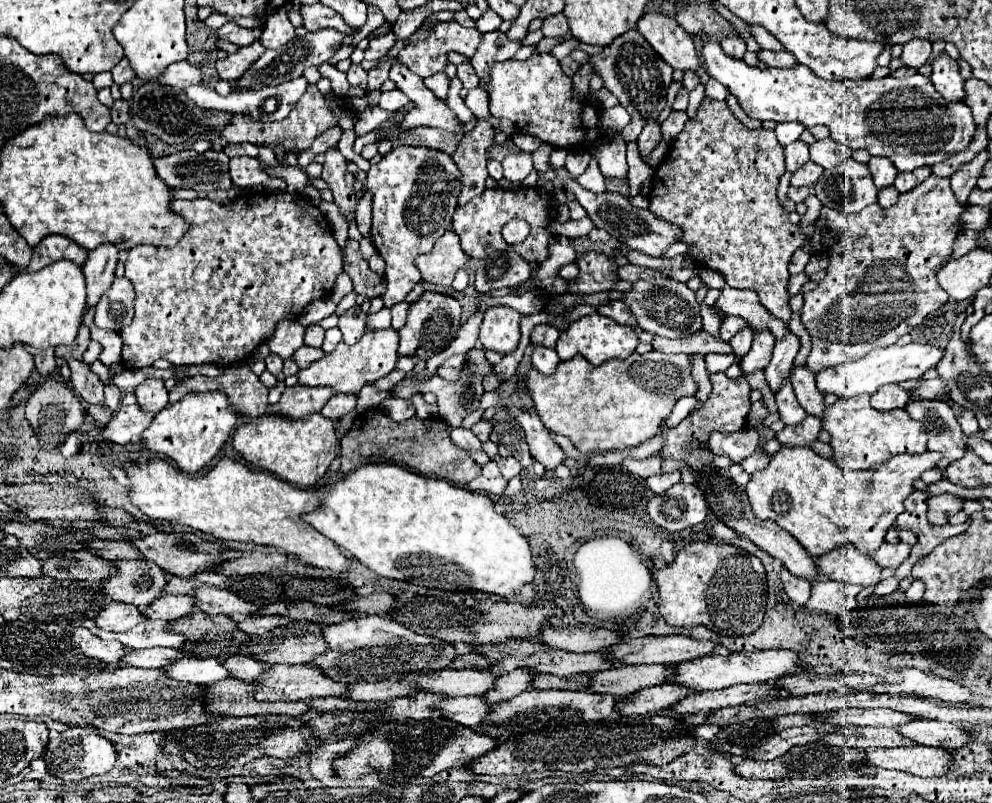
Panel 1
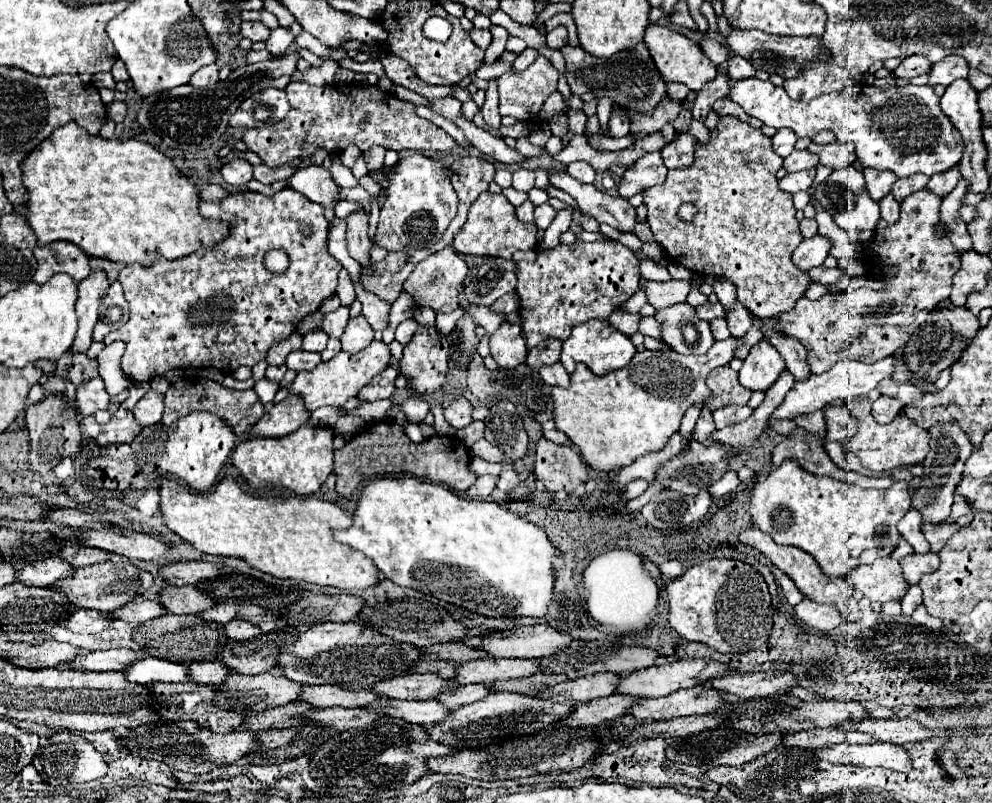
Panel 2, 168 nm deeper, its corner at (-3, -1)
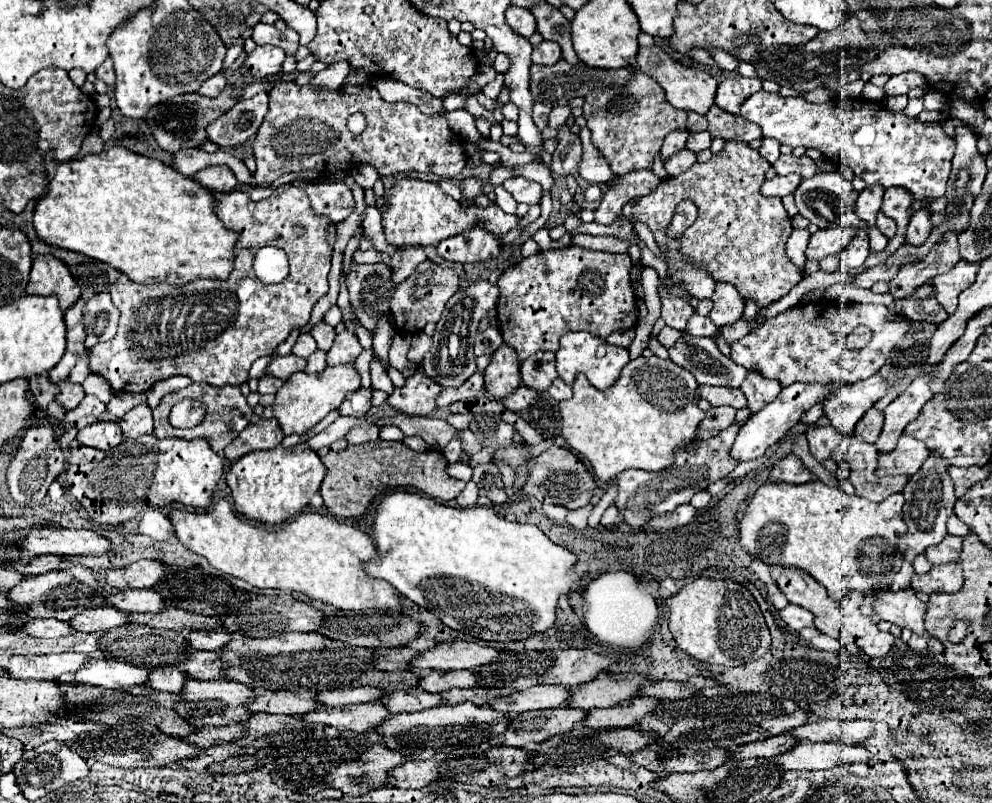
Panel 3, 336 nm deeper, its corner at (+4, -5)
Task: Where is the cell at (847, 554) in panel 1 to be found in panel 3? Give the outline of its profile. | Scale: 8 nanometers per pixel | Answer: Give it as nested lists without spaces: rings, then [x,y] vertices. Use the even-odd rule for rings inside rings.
[[[880,590],[874,600],[874,612],[900,628],[908,628],[916,634],[926,634],[924,628],[924,614],[926,604],[920,602],[914,590]]]

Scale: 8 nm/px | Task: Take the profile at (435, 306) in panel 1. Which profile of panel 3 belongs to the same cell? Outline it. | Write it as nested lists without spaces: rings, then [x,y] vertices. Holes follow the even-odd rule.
[[[416,368],[414,376],[406,378],[402,388],[396,388],[388,398],[388,406],[406,416],[428,416],[436,410],[436,398],[442,392],[438,384],[434,384],[420,368]]]

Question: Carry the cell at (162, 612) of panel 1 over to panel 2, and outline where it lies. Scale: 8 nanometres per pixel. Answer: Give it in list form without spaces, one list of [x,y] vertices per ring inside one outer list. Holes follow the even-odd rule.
[[[133,602],[133,604],[127,604],[125,608],[117,608],[117,612],[111,612],[113,618],[121,618],[133,626],[139,626],[139,624],[145,624],[149,620],[155,620],[159,616],[163,616],[167,610],[163,604],[159,602]]]

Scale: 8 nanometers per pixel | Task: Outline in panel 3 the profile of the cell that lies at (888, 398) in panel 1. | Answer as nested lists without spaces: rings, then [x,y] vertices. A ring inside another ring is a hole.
[[[870,408],[862,418],[860,422],[856,424],[856,436],[862,438],[862,442],[876,442],[880,432],[882,432],[882,412],[876,410],[876,408]]]

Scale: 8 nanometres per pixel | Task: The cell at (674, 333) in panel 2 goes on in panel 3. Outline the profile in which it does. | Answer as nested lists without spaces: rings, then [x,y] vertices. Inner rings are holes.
[[[684,334],[674,348],[668,350],[670,360],[690,370],[698,384],[740,388],[746,380],[748,370],[738,366],[734,360],[724,358],[712,338],[696,338]]]

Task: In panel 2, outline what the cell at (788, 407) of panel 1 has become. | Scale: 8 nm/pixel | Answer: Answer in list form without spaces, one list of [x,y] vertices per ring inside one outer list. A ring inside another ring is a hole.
[[[817,410],[813,414],[801,414],[797,418],[793,418],[793,422],[801,428],[805,428],[807,432],[817,432],[819,436],[825,438],[825,420],[823,420],[823,412]]]

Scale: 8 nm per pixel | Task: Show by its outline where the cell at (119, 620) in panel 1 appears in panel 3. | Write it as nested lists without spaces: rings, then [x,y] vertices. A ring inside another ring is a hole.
[[[30,620],[22,626],[22,630],[36,638],[58,638],[58,636],[72,634],[70,624],[60,620]]]

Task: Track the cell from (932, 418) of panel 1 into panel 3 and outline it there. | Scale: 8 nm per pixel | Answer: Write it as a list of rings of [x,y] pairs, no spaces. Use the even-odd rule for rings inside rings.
[[[928,456],[928,460],[924,462],[924,466],[908,480],[906,488],[904,488],[904,522],[906,522],[906,532],[898,536],[900,546],[904,548],[904,560],[912,562],[918,554],[924,554],[928,546],[936,546],[940,544],[946,536],[946,522],[948,518],[954,514],[954,504],[956,504],[956,496],[954,496],[954,484],[950,480],[950,476],[946,476],[946,460],[938,460],[938,456]]]

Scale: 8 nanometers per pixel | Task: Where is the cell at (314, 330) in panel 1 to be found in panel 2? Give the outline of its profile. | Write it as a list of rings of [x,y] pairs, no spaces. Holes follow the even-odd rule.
[[[311,330],[303,336],[303,350],[323,352],[327,346],[327,340],[329,340],[329,336],[323,330]]]

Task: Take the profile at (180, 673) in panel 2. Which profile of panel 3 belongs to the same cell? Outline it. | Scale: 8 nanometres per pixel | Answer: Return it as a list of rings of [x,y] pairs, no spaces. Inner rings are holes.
[[[102,658],[102,660],[92,660],[84,664],[74,674],[74,682],[90,684],[90,686],[104,686],[104,688],[122,688],[122,686],[144,684],[146,672],[148,672],[146,668],[138,668],[122,660]]]

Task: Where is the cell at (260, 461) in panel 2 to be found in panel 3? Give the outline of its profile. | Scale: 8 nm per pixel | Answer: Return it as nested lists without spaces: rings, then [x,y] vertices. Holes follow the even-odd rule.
[[[298,444],[294,448],[276,446],[274,450],[258,450],[242,456],[230,466],[226,482],[240,514],[254,522],[276,526],[308,508],[310,498],[318,492],[320,482],[324,480],[324,474],[326,468],[320,456],[306,444]]]

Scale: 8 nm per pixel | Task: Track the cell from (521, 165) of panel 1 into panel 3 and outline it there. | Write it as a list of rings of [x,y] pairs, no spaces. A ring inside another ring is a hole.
[[[522,176],[506,180],[504,190],[510,192],[516,202],[524,202],[528,206],[540,204],[540,198],[542,198],[542,186],[538,182],[530,182],[530,180],[522,178]]]

